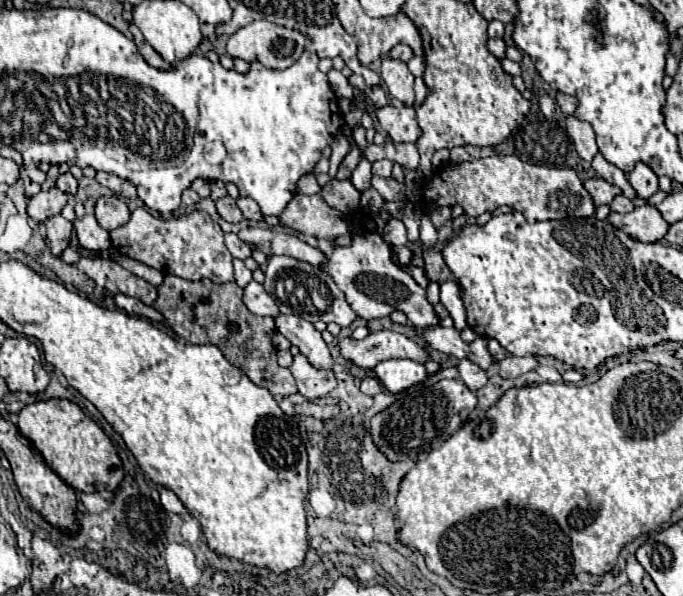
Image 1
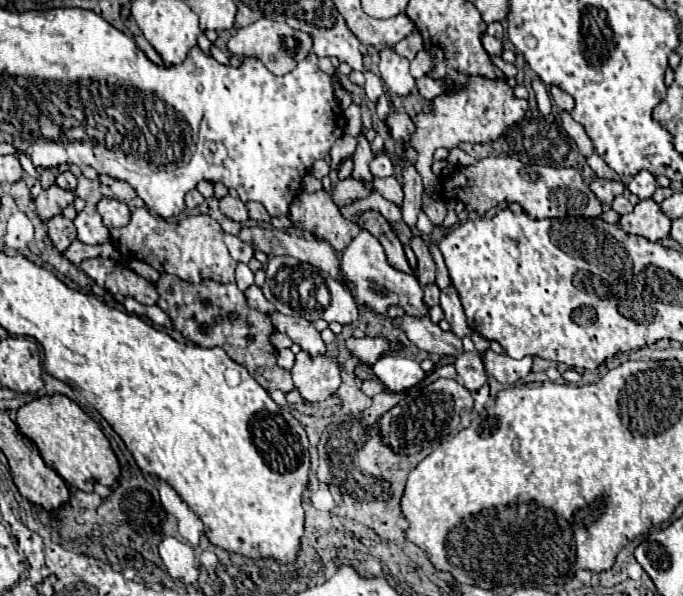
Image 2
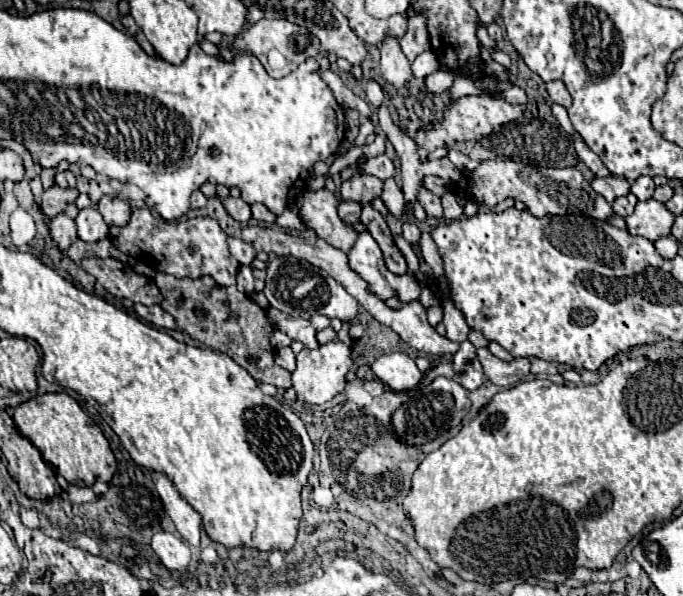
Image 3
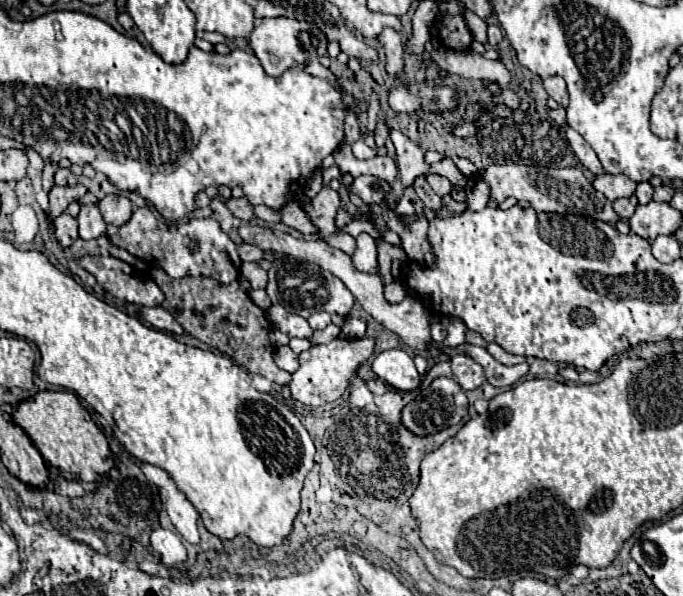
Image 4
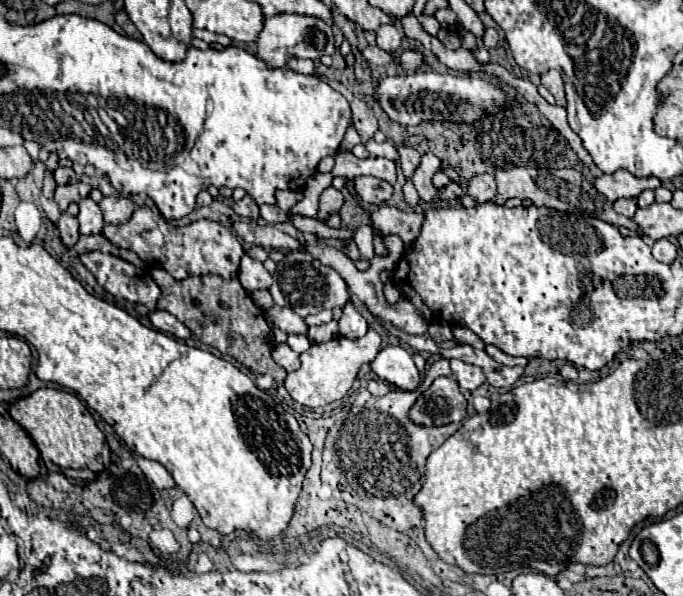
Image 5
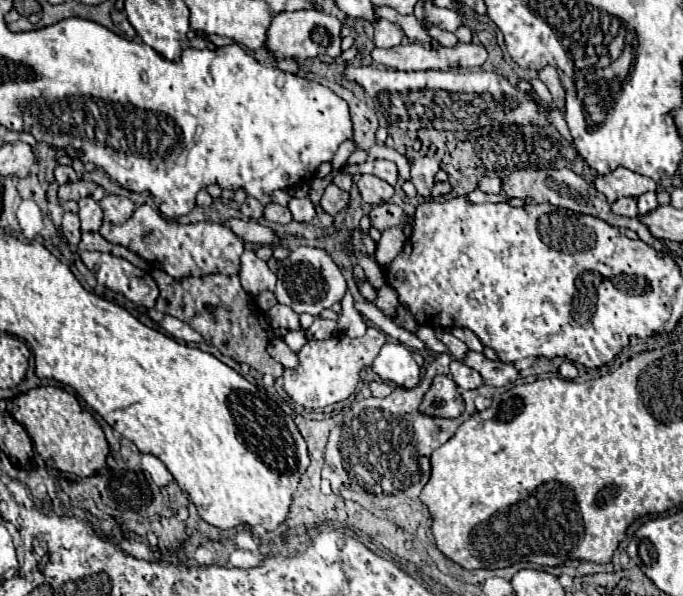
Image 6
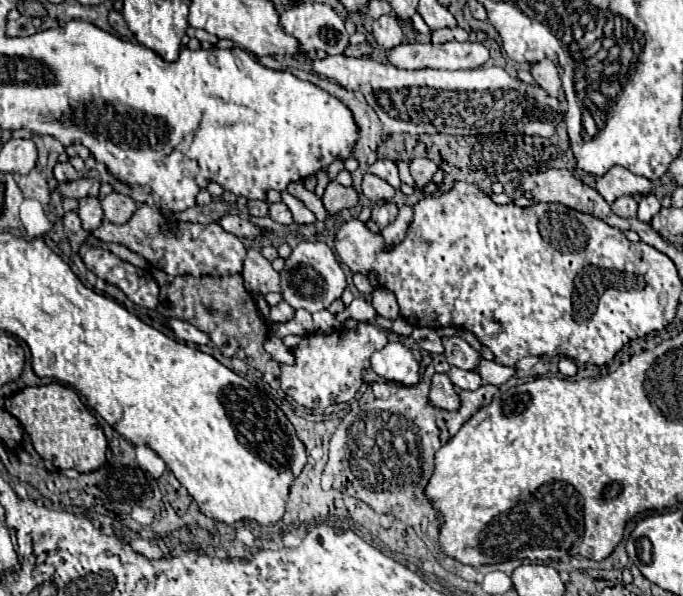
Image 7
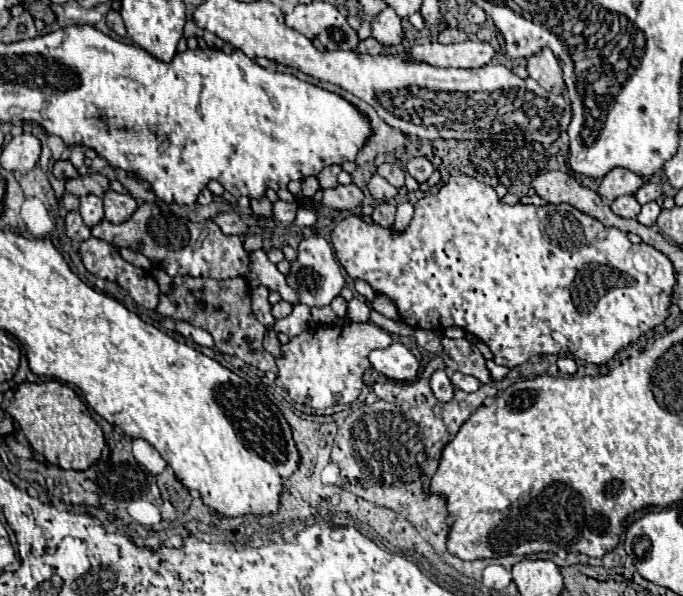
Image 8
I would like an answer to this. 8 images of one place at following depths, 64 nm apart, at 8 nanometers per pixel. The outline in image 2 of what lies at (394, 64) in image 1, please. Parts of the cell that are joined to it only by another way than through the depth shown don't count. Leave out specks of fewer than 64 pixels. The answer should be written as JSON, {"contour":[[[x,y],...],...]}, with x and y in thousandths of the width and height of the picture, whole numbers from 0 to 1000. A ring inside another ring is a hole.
{"contour":[[[562,81],[556,87],[556,128],[568,141],[568,148],[583,161],[597,161],[606,148],[600,104],[580,91],[577,81]]]}

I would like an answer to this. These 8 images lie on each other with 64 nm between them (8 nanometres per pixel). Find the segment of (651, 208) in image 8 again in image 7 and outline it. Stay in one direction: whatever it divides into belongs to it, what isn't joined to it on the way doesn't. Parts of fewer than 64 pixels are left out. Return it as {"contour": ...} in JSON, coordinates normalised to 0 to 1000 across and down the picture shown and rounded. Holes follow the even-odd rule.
{"contour":[[[952,326],[949,332],[943,332],[937,342],[934,342],[934,366],[940,369],[940,372],[952,372],[960,359],[966,356],[966,339],[963,339],[963,332],[958,329],[958,326]]]}

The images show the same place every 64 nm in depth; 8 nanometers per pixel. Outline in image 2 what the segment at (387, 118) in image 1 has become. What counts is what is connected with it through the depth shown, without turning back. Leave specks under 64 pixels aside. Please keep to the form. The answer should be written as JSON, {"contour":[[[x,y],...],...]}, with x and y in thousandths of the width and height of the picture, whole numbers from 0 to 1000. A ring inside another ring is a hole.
{"contour":[[[577,188],[568,195],[568,211],[574,218],[574,232],[577,235],[600,235],[603,221],[606,221],[606,208],[600,201],[597,191],[586,191],[586,188]]]}

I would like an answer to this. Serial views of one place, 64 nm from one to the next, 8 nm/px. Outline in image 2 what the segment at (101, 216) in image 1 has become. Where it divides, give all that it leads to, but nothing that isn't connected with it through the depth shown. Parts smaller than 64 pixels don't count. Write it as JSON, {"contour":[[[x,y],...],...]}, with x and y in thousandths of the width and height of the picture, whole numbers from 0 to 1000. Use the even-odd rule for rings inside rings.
{"contour":[[[149,332],[143,339],[143,359],[149,362],[149,372],[158,383],[184,379],[190,369],[190,352],[187,352],[184,339],[170,336],[170,332]]]}

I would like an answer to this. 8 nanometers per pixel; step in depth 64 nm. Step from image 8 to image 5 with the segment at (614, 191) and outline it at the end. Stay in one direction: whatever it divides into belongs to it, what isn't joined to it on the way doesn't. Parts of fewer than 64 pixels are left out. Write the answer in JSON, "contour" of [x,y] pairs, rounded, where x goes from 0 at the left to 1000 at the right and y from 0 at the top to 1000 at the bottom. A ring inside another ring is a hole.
{"contour":[[[902,285],[899,292],[876,295],[870,312],[893,339],[902,339],[905,332],[931,332],[943,319],[960,319],[966,312],[966,302],[960,302],[960,297],[955,295],[950,299],[931,299],[919,285]]]}

